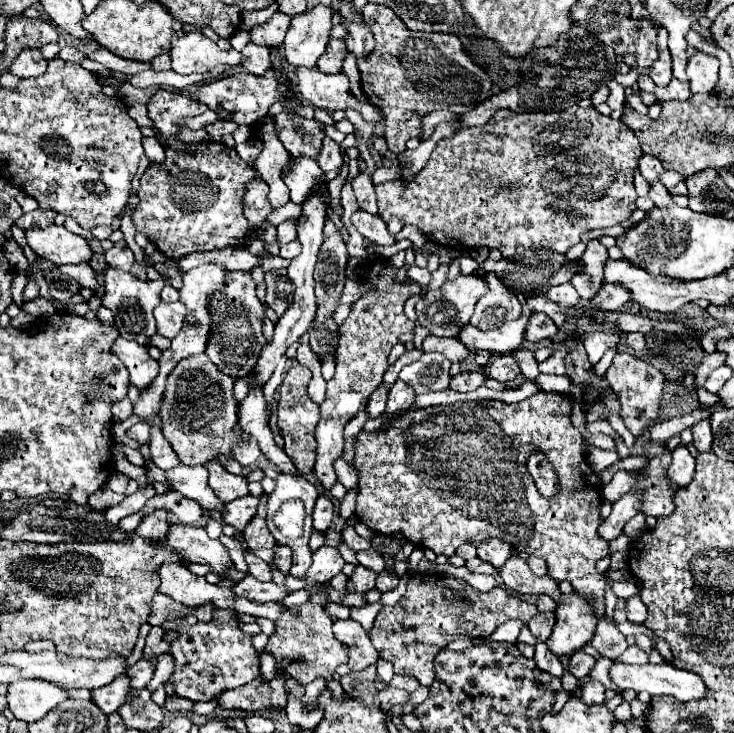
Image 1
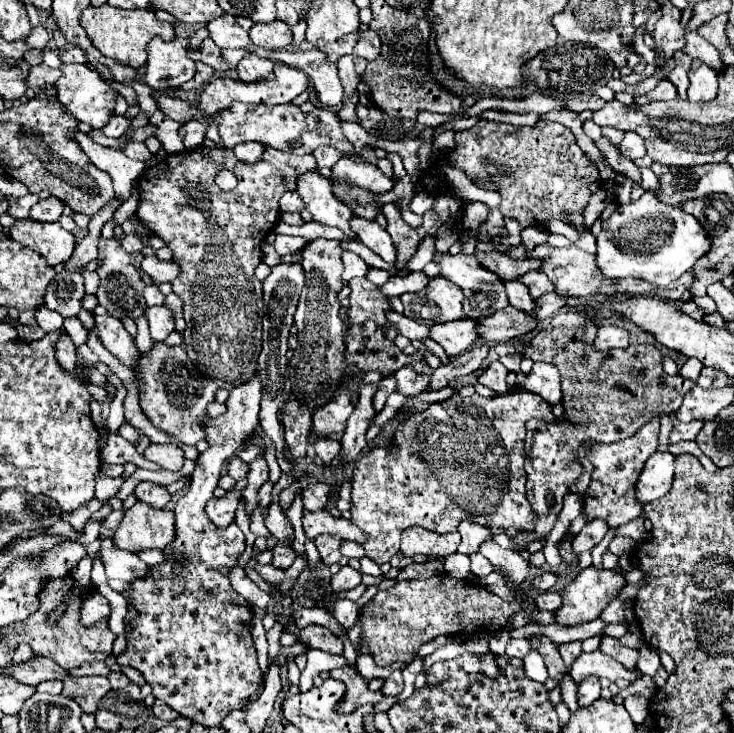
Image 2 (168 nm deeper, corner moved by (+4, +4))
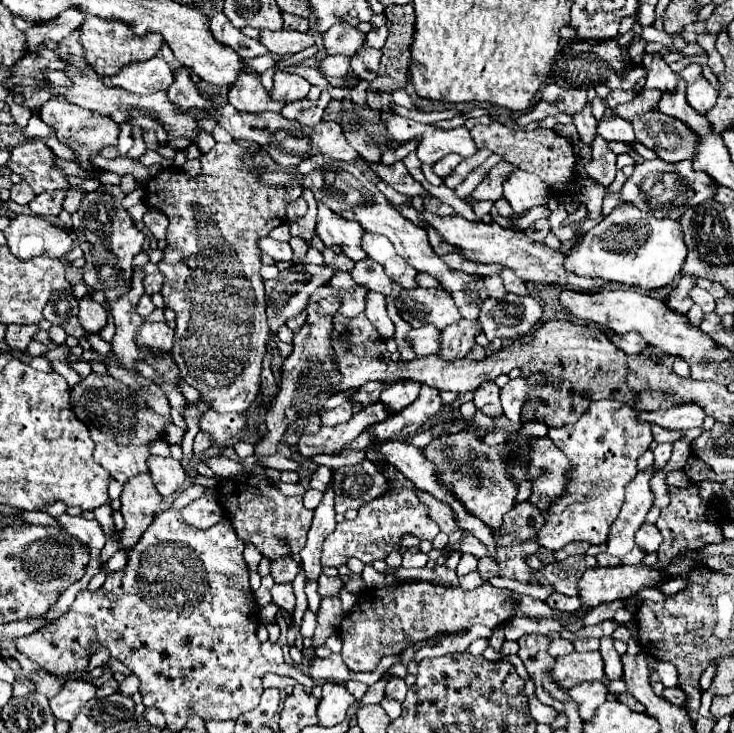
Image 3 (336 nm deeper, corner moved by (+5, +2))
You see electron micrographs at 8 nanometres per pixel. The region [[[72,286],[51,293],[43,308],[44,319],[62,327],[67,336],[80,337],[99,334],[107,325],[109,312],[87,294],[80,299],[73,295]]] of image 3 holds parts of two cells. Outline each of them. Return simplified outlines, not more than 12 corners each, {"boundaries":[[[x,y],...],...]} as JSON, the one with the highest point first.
{"boundaries":[[[71,287],[52,292],[42,312],[67,336],[88,334]],[[87,294],[79,299],[79,321],[89,335],[107,325],[109,312]]]}

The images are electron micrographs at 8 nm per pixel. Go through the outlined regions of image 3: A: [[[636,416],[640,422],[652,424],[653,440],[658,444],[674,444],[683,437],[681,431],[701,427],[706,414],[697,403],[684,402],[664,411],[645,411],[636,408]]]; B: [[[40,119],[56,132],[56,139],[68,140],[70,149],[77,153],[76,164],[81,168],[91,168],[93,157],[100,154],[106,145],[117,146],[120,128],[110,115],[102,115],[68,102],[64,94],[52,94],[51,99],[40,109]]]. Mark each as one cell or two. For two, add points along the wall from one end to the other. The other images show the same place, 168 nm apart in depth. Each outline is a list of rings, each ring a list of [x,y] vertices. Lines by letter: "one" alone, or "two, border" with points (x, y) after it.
A: two, border (652, 424), (655, 423), (668, 429), (678, 429), (680, 431)
B: one

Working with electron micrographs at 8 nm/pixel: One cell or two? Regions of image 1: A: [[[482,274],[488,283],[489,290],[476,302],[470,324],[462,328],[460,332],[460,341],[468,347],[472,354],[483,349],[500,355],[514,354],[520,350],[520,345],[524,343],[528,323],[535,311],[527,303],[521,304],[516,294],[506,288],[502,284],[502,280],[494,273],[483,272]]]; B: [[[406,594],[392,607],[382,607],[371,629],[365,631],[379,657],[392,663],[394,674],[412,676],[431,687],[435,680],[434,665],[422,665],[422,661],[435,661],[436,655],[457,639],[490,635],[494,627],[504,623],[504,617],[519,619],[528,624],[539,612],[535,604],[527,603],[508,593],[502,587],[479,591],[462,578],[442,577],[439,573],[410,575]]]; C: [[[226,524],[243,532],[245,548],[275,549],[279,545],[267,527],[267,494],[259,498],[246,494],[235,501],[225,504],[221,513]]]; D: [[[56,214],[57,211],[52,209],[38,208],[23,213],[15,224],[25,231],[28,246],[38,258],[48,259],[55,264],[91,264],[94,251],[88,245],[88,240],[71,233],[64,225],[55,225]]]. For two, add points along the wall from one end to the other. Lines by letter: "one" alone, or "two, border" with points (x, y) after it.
A: two, border (523, 304), (518, 317), (494, 328), (481, 330), (475, 325), (470, 324)
B: one
C: two, border (259, 498), (258, 508), (243, 529), (243, 532)
D: two, border (53, 224), (43, 227), (31, 226), (25, 232)

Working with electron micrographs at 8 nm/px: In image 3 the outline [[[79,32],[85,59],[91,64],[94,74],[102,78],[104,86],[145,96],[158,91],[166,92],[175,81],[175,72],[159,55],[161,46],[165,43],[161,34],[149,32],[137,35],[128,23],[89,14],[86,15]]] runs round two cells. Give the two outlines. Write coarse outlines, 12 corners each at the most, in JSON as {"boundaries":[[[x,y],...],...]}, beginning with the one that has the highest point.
{"boundaries":[[[86,15],[80,44],[100,78],[160,54],[164,37]],[[160,55],[128,63],[104,86],[142,96],[166,92],[175,72]]]}

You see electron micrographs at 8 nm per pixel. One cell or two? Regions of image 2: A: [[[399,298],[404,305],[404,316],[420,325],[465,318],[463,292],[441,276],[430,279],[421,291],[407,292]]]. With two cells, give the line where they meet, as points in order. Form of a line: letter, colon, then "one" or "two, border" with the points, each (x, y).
A: one

